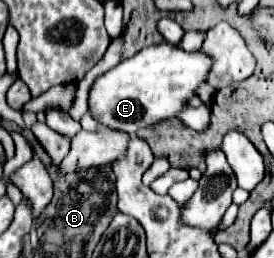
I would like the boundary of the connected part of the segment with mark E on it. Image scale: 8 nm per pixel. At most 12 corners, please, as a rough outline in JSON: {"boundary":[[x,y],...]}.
{"boundary":[[148,46],[96,78],[92,118],[130,136],[164,118],[204,130],[186,100],[210,60]]}

